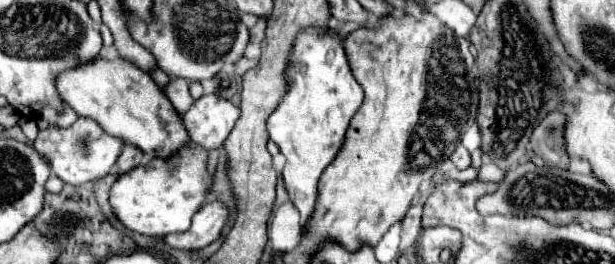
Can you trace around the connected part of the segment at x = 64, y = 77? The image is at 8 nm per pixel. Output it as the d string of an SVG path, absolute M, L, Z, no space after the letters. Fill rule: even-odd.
M103 56L57 74L57 92L79 114L97 120L105 132L121 138L125 144L141 148L155 158L169 158L181 146L189 144L183 116L171 106L153 78L127 58L107 60Z

